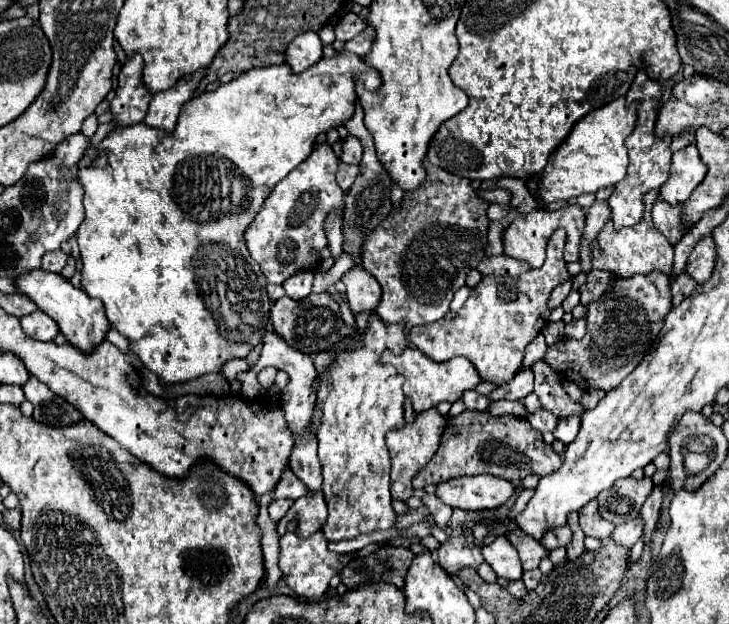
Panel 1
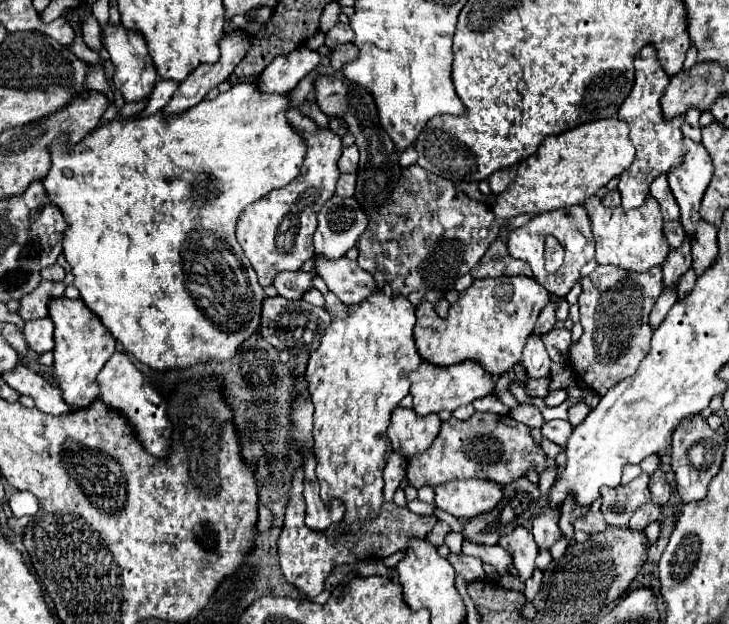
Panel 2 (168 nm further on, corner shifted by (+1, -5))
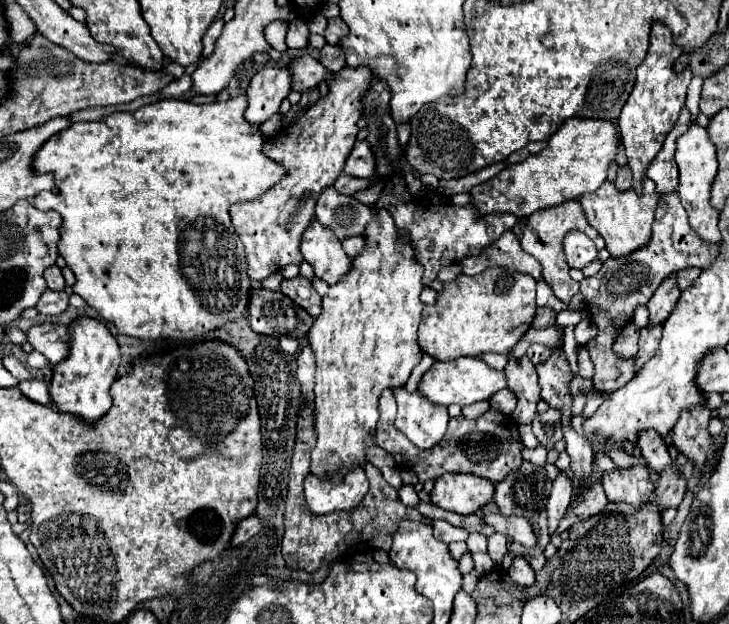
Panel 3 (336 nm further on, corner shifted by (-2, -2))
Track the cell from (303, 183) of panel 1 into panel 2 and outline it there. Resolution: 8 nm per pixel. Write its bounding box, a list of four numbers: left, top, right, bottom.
[235,129,343,287]

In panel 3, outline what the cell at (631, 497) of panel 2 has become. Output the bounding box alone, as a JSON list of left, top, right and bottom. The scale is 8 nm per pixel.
[602,466,654,508]

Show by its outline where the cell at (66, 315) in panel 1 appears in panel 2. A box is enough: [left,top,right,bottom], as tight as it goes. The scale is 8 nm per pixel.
[49,299,115,409]

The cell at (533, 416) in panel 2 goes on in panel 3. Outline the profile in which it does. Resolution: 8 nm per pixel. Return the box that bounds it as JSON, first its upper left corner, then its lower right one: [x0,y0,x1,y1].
[504,356,540,424]

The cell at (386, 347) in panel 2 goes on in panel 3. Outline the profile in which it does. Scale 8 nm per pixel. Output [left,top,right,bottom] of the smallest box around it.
[308,210,424,484]

